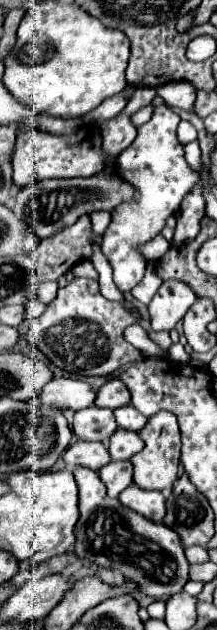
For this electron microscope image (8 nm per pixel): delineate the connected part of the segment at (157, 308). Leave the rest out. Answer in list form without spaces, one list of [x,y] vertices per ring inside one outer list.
[[[165,281],[149,303],[151,329],[171,331],[185,317],[189,307],[195,303],[195,293],[191,287],[179,281]]]

